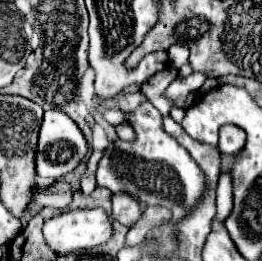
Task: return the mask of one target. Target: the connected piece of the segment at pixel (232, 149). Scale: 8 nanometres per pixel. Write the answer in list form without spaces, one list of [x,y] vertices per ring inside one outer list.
[[[222,126],[219,131],[218,148],[222,153],[238,153],[245,145],[246,133],[238,126]]]

